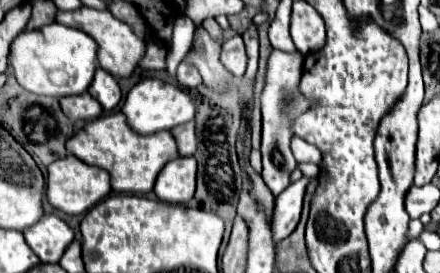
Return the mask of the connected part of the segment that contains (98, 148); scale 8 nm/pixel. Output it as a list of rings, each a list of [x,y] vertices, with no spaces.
[[[121,111],[101,115],[95,121],[89,121],[79,129],[69,141],[67,149],[89,165],[97,165],[111,173],[111,187],[115,193],[137,193],[145,195],[153,191],[155,179],[167,161],[177,159],[177,141],[171,131],[159,131],[153,135],[139,135],[127,123],[127,117]]]

